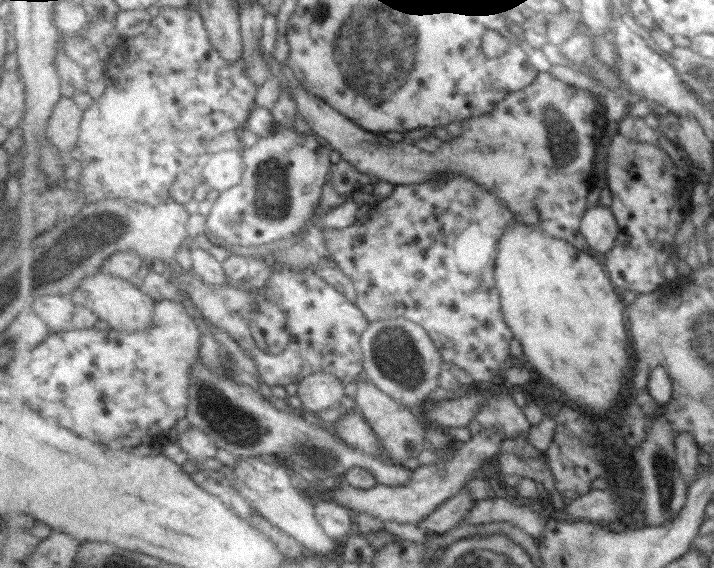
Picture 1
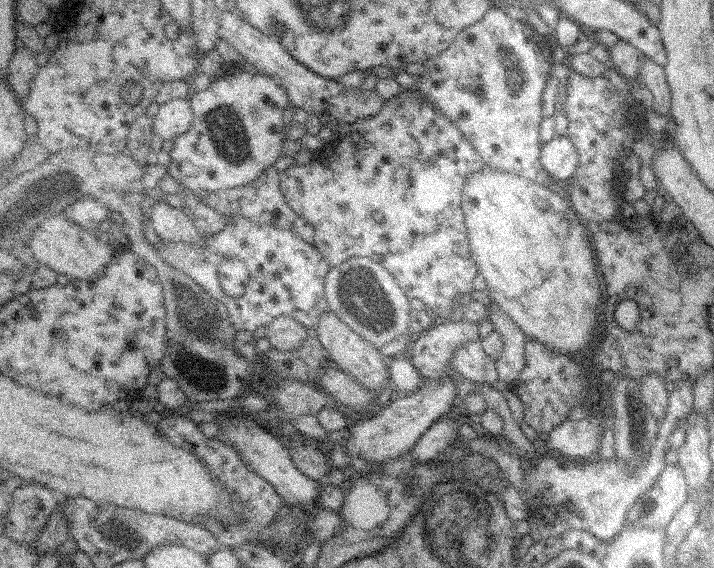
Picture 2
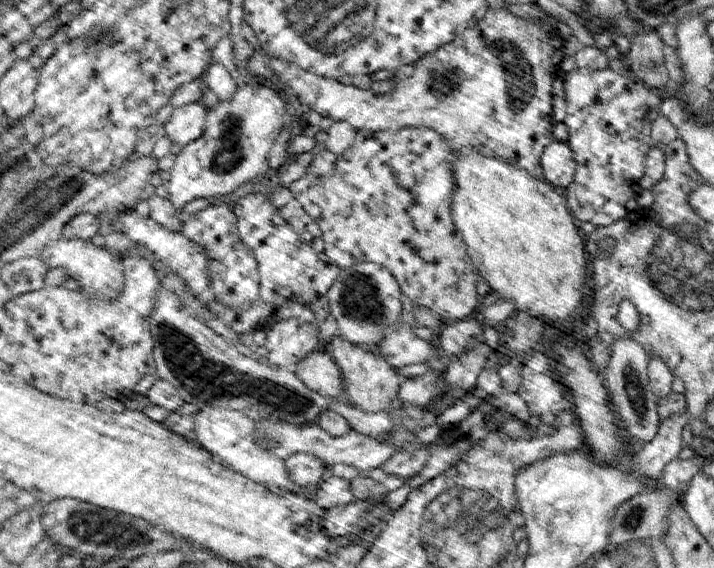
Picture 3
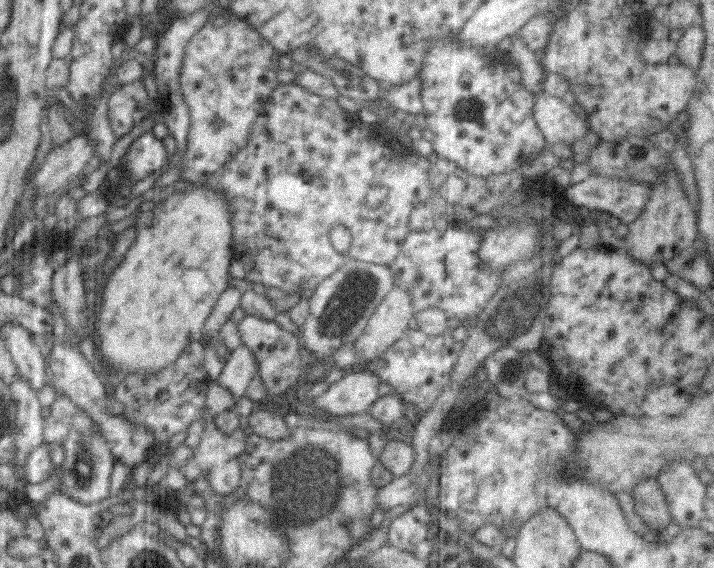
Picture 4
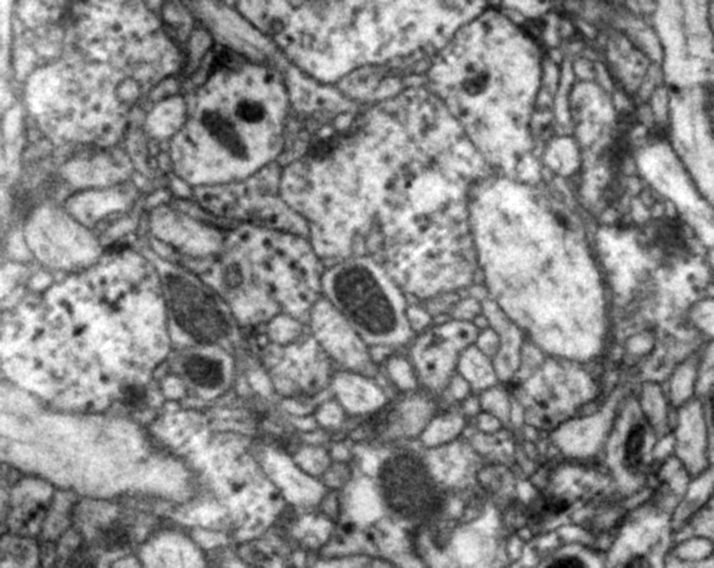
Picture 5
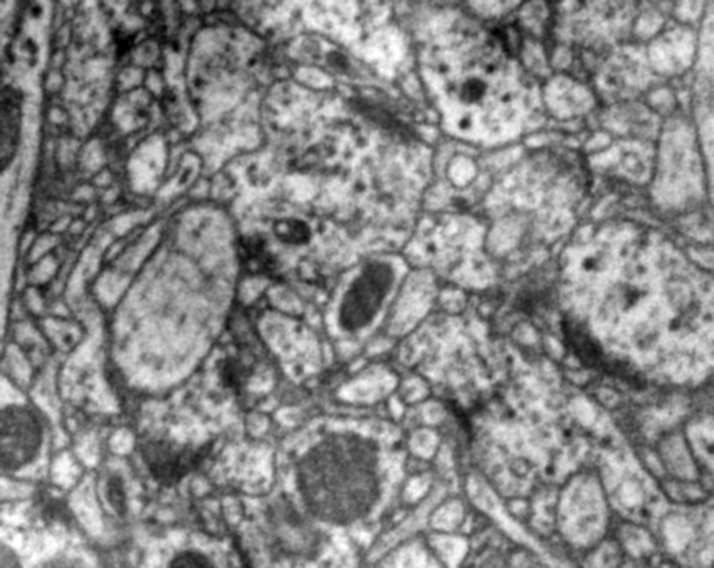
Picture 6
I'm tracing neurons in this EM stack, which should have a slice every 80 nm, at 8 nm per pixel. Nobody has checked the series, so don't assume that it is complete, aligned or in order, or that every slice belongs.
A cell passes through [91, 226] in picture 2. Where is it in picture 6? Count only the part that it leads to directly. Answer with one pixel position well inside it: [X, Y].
[631, 160]

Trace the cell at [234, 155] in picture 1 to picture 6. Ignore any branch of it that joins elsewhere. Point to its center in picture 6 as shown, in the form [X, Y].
[563, 98]

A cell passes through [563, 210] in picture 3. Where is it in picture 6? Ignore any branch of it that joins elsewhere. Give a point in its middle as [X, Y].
[171, 316]

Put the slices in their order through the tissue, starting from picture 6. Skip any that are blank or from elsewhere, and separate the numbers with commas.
6, 4, 5, 2, 1, 3

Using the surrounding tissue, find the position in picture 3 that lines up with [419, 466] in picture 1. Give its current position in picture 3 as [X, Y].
[390, 407]

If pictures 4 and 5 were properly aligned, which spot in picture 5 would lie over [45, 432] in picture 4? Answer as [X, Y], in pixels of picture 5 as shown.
[668, 432]

